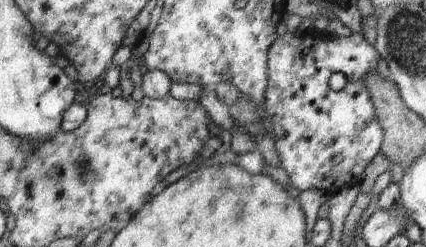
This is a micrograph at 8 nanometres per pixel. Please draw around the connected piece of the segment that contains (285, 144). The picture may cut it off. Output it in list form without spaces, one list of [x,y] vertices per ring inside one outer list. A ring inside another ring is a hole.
[[[287,31],[283,36],[276,37],[273,44],[268,48],[268,85],[264,92],[262,110],[264,116],[270,120],[272,138],[275,141],[275,150],[282,162],[282,168],[287,172],[290,183],[297,190],[326,190],[329,194],[335,194],[343,187],[352,187],[361,182],[361,174],[367,168],[367,164],[373,160],[373,156],[380,152],[384,134],[379,121],[375,118],[375,107],[373,106],[369,91],[364,81],[369,73],[377,73],[377,62],[381,58],[375,46],[369,44],[362,33],[353,33],[350,36],[334,37],[325,32],[305,31],[300,33],[290,33]],[[333,72],[341,72],[346,76],[346,84],[340,91],[335,91],[329,87],[329,77]]]

